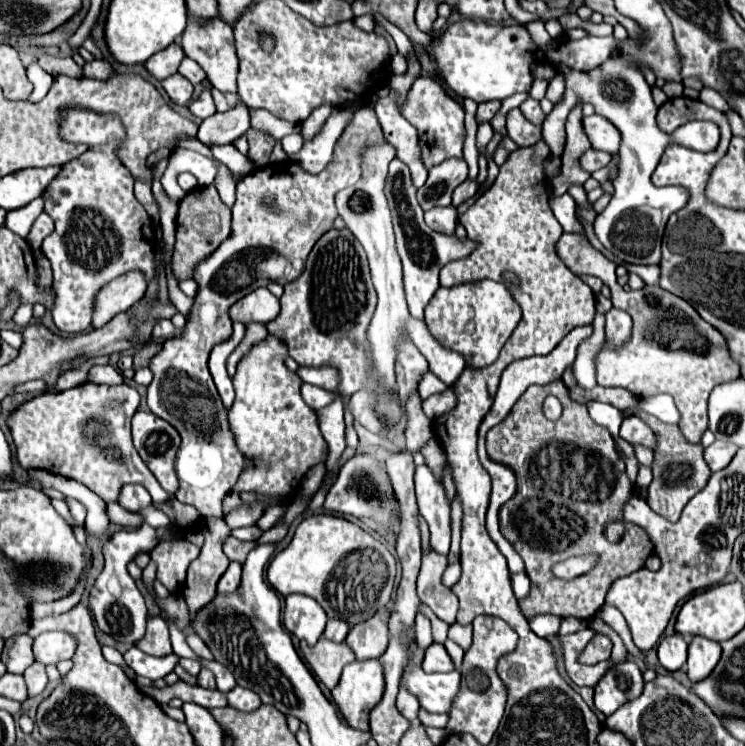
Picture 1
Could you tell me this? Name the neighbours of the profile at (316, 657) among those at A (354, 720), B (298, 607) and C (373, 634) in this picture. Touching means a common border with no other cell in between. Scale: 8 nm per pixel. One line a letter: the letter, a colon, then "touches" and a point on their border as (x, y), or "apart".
A: touches (341, 673)
B: touches (315, 643)
C: touches (350, 649)

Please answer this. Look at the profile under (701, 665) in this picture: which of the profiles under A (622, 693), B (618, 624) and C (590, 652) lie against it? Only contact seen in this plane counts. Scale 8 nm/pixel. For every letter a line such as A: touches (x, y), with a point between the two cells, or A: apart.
A: apart
B: apart
C: apart

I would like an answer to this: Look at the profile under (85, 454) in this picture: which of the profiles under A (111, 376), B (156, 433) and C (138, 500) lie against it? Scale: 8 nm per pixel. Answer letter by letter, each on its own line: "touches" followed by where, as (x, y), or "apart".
A: touches (104, 384)
B: touches (144, 461)
C: touches (140, 485)

